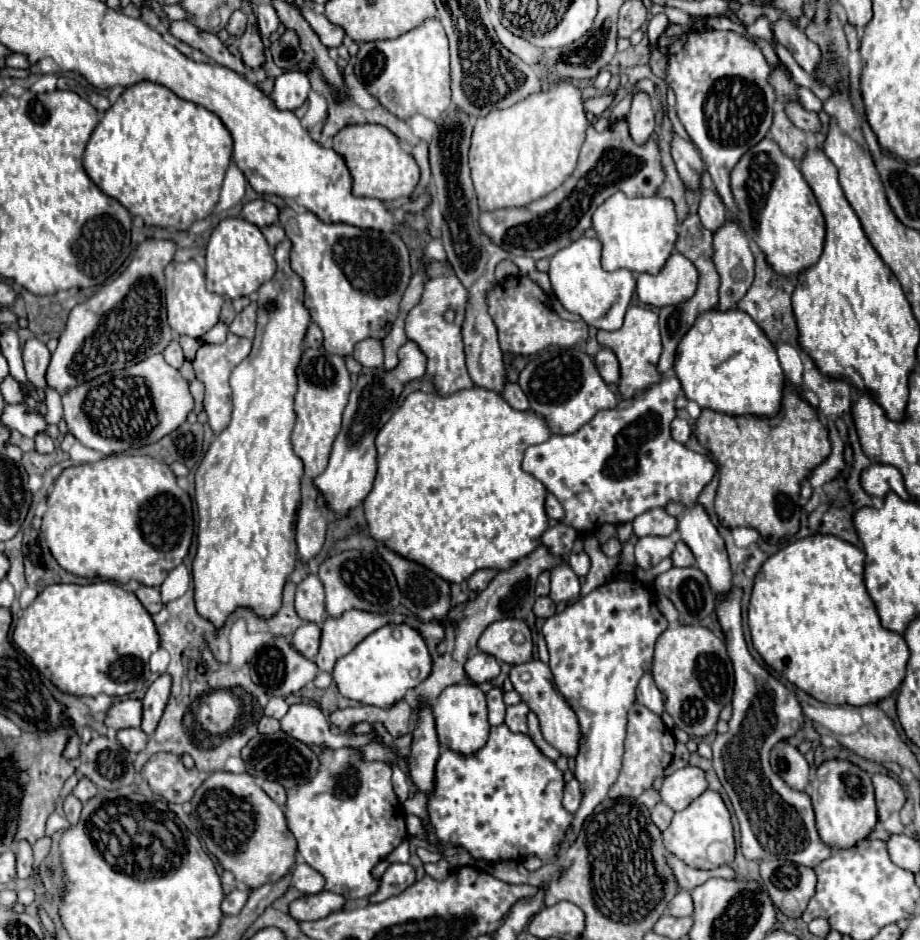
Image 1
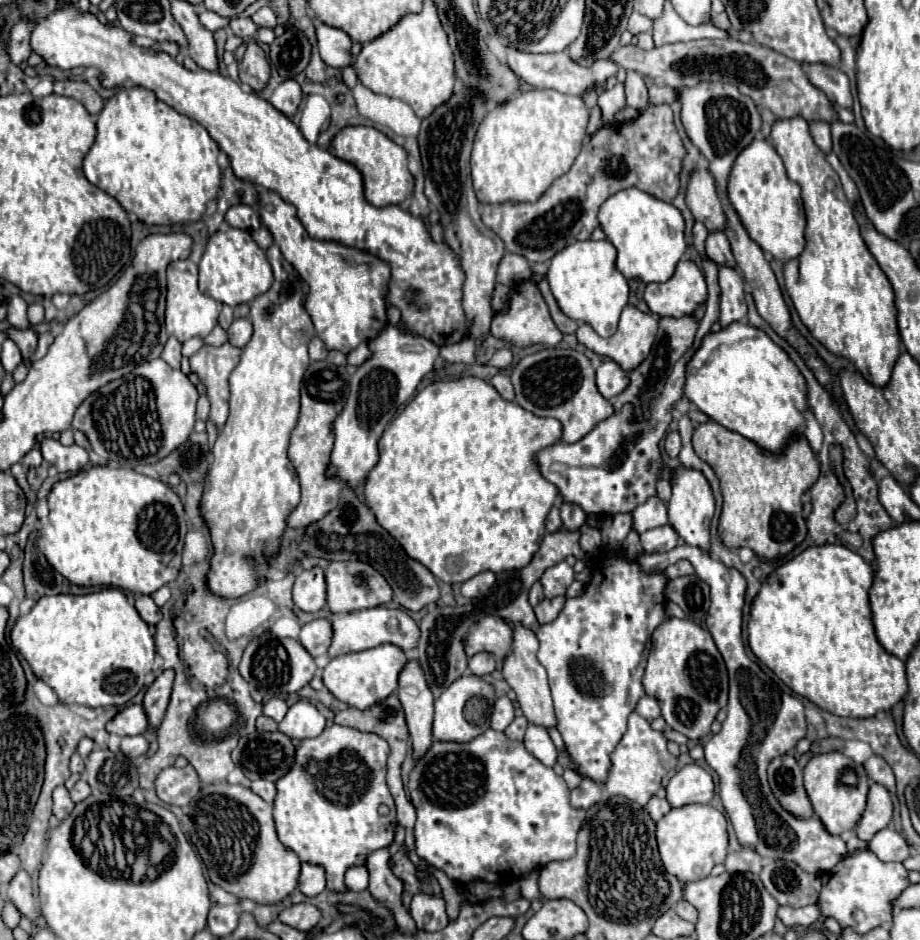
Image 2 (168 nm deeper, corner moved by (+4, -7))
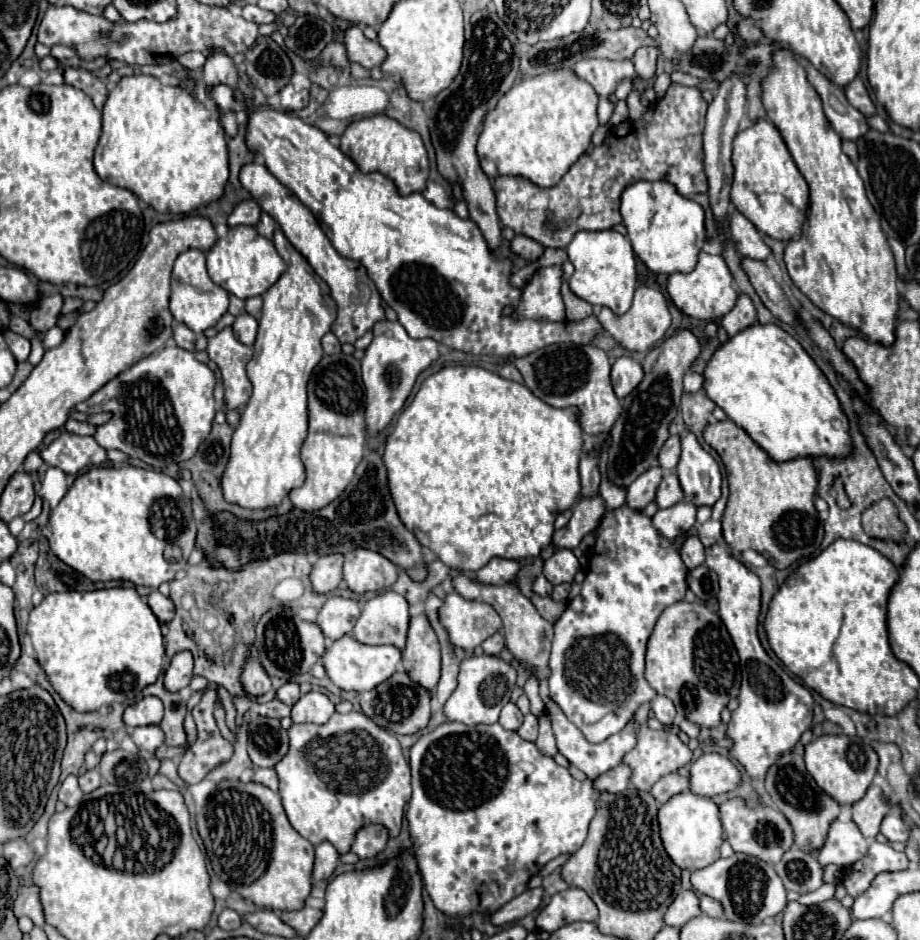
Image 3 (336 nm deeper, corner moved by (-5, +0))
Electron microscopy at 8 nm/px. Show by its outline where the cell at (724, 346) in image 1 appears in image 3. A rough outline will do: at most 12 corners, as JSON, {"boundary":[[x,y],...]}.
{"boundary":[[754,323],[704,391],[774,461],[850,453],[848,419],[802,345]]}

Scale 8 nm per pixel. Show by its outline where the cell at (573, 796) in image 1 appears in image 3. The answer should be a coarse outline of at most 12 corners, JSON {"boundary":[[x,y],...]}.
{"boundary":[[626,765],[602,773],[592,783],[598,793],[620,793],[630,783]]}

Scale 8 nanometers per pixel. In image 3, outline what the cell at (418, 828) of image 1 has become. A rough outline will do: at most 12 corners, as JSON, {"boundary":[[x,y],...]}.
{"boundary":[[500,723],[410,749],[418,869],[494,913],[576,853],[592,781]]}

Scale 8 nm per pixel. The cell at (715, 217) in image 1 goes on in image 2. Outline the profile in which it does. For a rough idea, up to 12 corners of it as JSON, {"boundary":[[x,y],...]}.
{"boundary":[[711,232],[705,254],[719,266],[735,268],[731,244],[723,232]]}

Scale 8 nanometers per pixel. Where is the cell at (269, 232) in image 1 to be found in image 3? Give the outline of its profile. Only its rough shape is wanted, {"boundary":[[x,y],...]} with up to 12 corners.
{"boundary":[[262,213],[258,233],[266,239],[274,235],[274,221],[268,213]]}

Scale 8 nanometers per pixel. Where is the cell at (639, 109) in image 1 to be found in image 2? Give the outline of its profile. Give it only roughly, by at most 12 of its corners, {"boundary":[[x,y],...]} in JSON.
{"boundary":[[639,72],[625,80],[627,106],[643,112],[649,106],[647,86]]}

